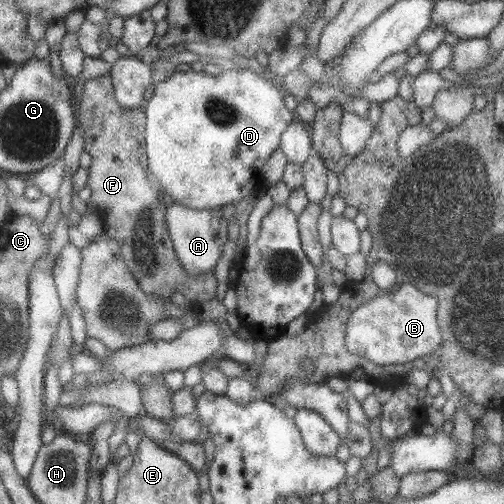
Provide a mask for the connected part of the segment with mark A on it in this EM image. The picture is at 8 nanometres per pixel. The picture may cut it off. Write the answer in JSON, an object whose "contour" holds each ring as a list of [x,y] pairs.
{"contour":[[[170,203],[165,212],[166,228],[169,232],[176,258],[189,275],[201,275],[213,271],[222,256],[224,244],[229,241],[229,220],[221,209],[198,210],[180,203]]]}

